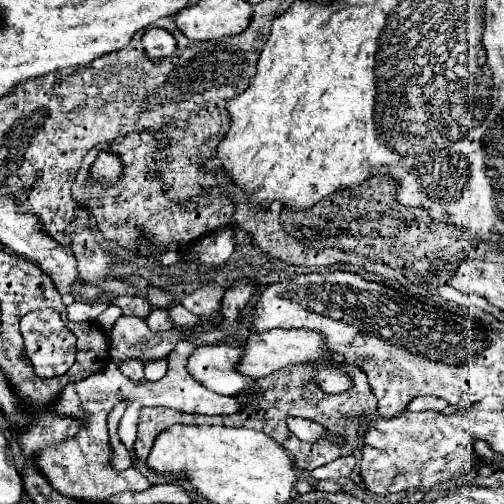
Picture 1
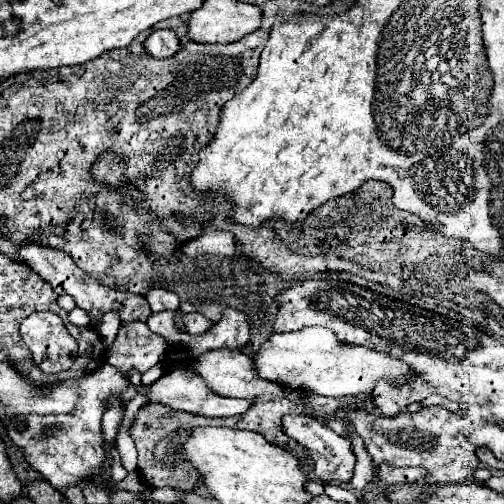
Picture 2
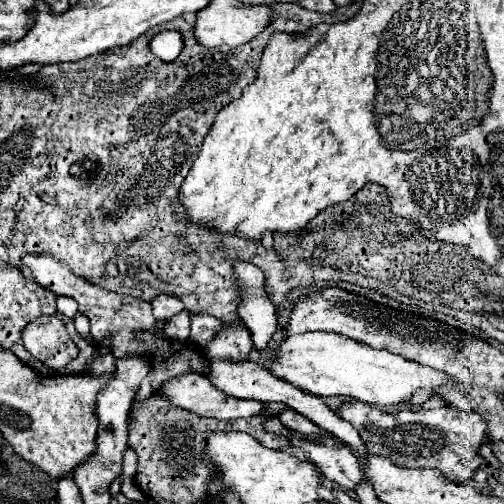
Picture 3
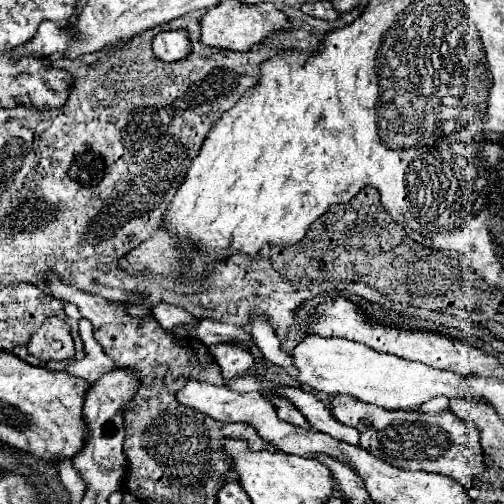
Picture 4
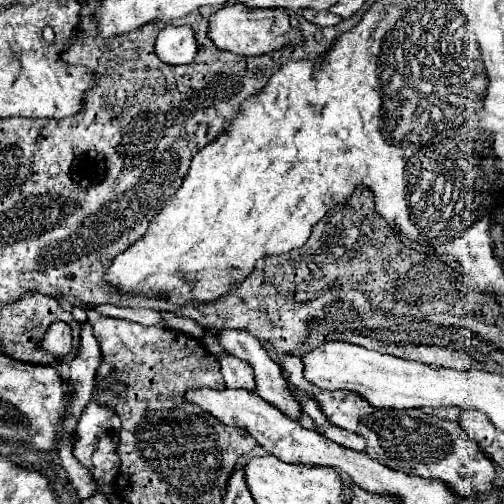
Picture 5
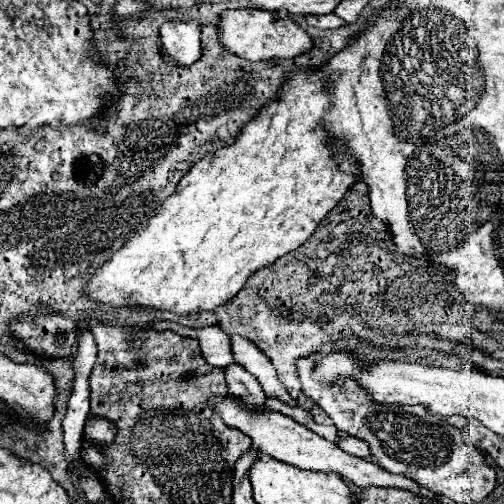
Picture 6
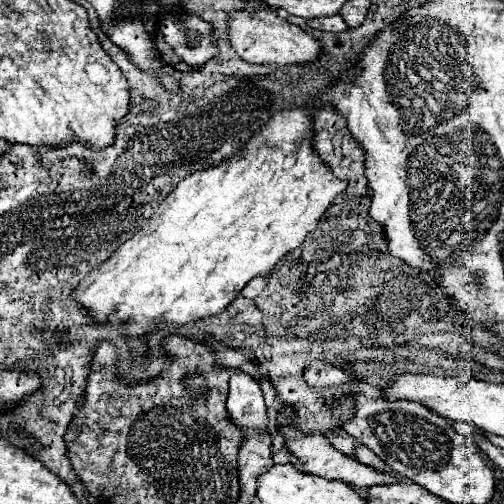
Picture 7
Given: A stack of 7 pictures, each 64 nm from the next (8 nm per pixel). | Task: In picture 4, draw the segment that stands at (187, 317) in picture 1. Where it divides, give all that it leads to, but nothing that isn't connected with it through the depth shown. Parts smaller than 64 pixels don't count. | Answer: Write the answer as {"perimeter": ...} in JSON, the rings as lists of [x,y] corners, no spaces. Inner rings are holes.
{"perimeter":[[[196,320],[194,336],[206,346],[216,344],[216,342],[238,342],[254,350],[254,342],[248,332],[232,324],[220,324],[218,320]]]}

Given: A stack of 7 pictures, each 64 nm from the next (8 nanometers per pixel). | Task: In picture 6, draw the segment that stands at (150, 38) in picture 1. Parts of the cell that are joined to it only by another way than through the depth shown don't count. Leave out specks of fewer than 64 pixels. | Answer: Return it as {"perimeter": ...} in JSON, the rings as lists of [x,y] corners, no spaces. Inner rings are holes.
{"perimeter":[[[166,22],[160,28],[162,54],[178,66],[192,66],[202,52],[198,22]]]}

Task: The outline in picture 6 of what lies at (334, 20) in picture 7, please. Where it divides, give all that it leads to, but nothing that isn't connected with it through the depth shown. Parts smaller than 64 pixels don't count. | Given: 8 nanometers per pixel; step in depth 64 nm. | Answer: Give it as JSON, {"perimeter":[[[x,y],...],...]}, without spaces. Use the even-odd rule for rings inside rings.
{"perimeter":[[[324,14],[324,16],[304,16],[306,22],[310,26],[318,26],[318,28],[338,28],[344,26],[344,20],[340,20],[334,14]]]}

